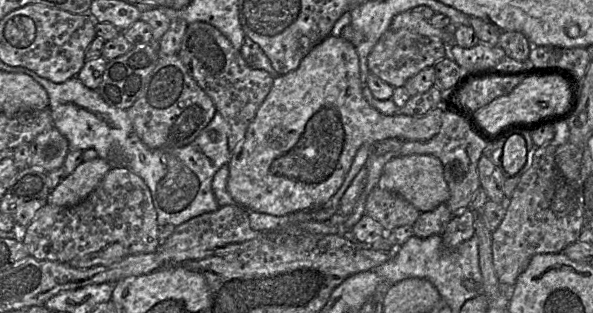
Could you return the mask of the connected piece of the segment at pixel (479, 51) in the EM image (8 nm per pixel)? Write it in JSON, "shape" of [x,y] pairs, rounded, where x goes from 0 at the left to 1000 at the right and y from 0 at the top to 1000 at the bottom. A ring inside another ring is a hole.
{"shape":[[[762,86],[762,144],[755,150],[755,185],[766,192],[779,220],[801,224],[835,214],[853,179],[843,147],[821,144],[813,134],[794,153],[781,153],[766,137]]]}

